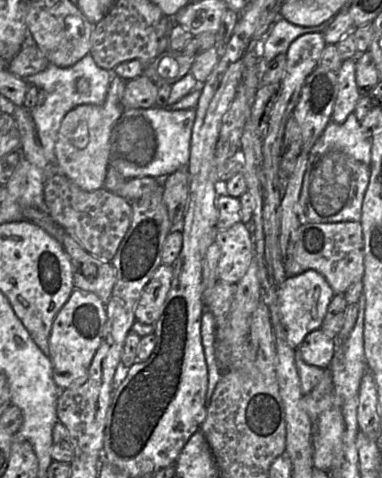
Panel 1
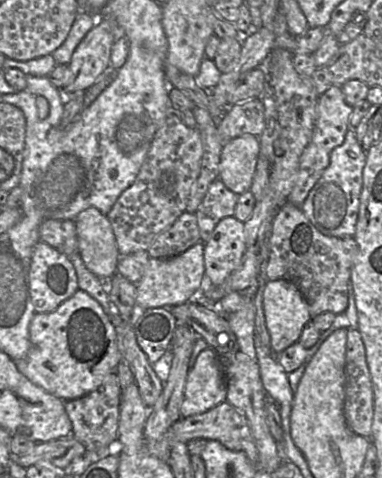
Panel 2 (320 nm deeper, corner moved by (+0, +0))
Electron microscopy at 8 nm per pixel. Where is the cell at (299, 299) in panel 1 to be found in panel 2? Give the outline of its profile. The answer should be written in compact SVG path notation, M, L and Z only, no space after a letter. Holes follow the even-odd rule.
M283 279L266 281L263 311L275 354L299 341L304 326L312 319L298 288Z

